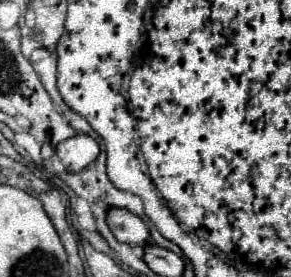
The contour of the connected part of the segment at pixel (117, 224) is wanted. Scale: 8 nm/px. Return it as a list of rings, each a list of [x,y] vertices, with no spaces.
[[[108,207],[106,225],[114,233],[118,241],[126,241],[130,245],[142,245],[148,239],[146,223],[124,207]]]

